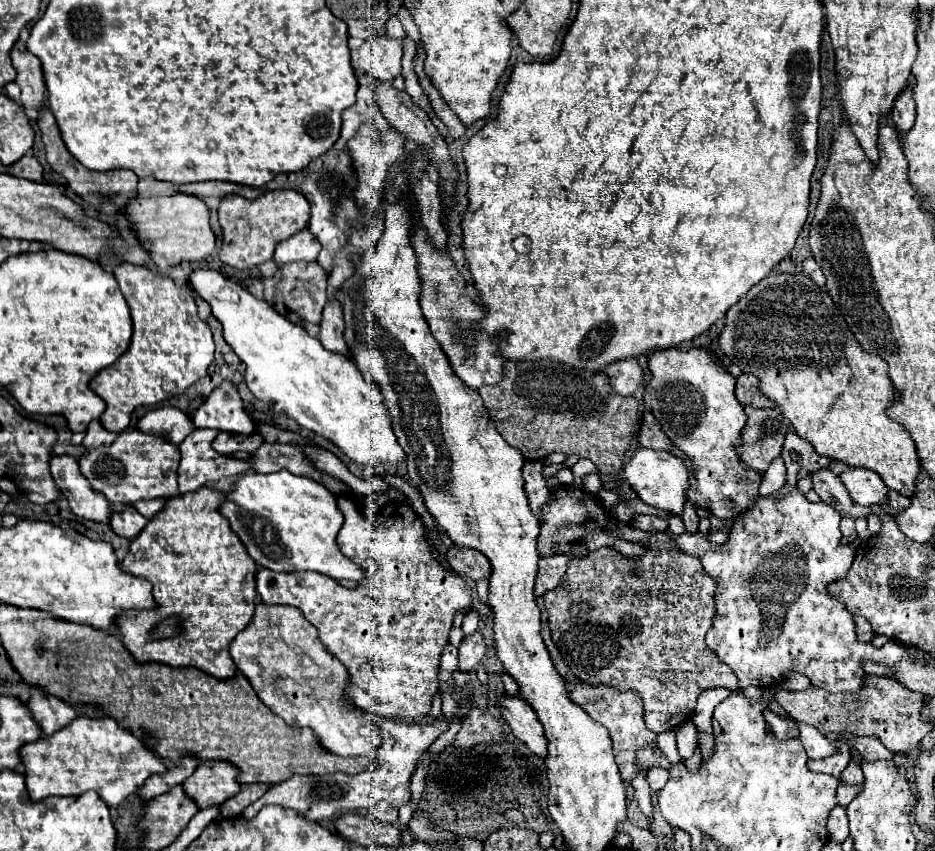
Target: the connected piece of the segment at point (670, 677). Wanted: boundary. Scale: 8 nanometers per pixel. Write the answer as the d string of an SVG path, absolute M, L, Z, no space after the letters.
M654 532L642 544L646 552L634 558L612 548L598 548L582 558L572 558L560 584L544 594L544 604L550 614L552 640L574 676L592 686L604 684L618 692L634 690L642 698L646 726L660 734L676 730L692 718L700 692L718 686L736 692L738 682L734 672L704 642L714 618L716 580L702 568L698 558L680 552L668 532Z

